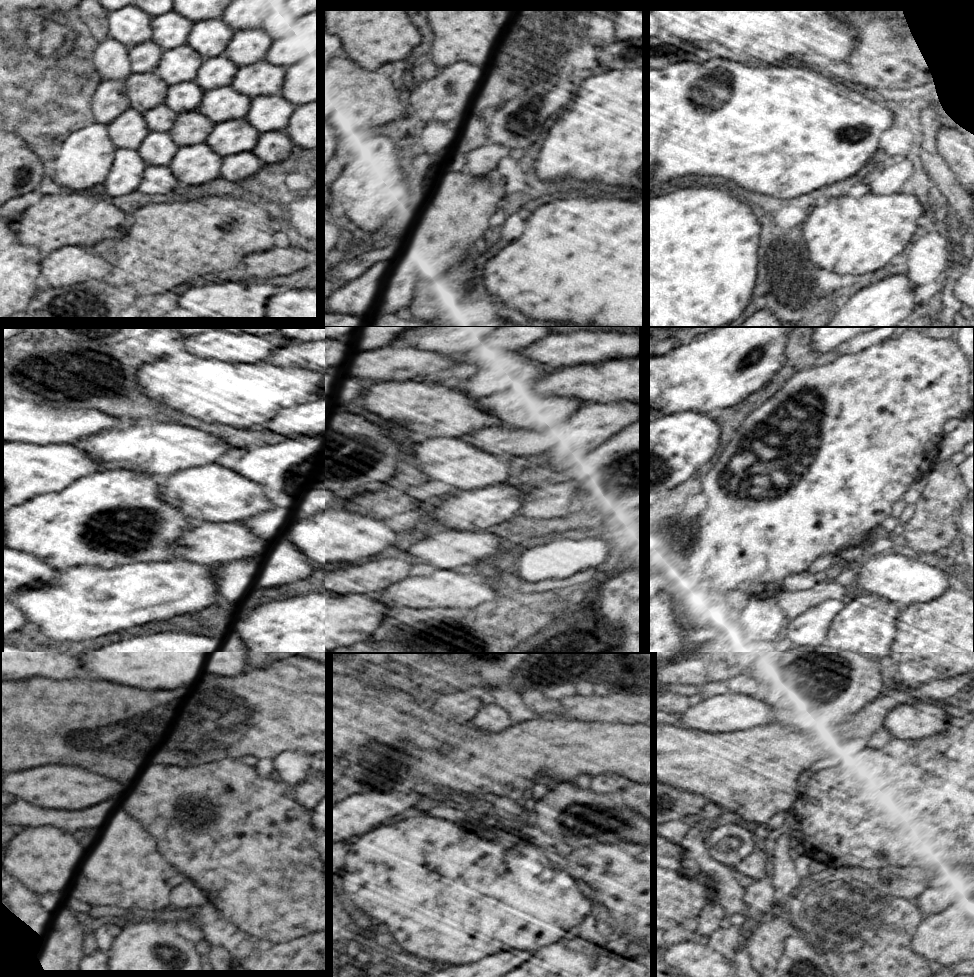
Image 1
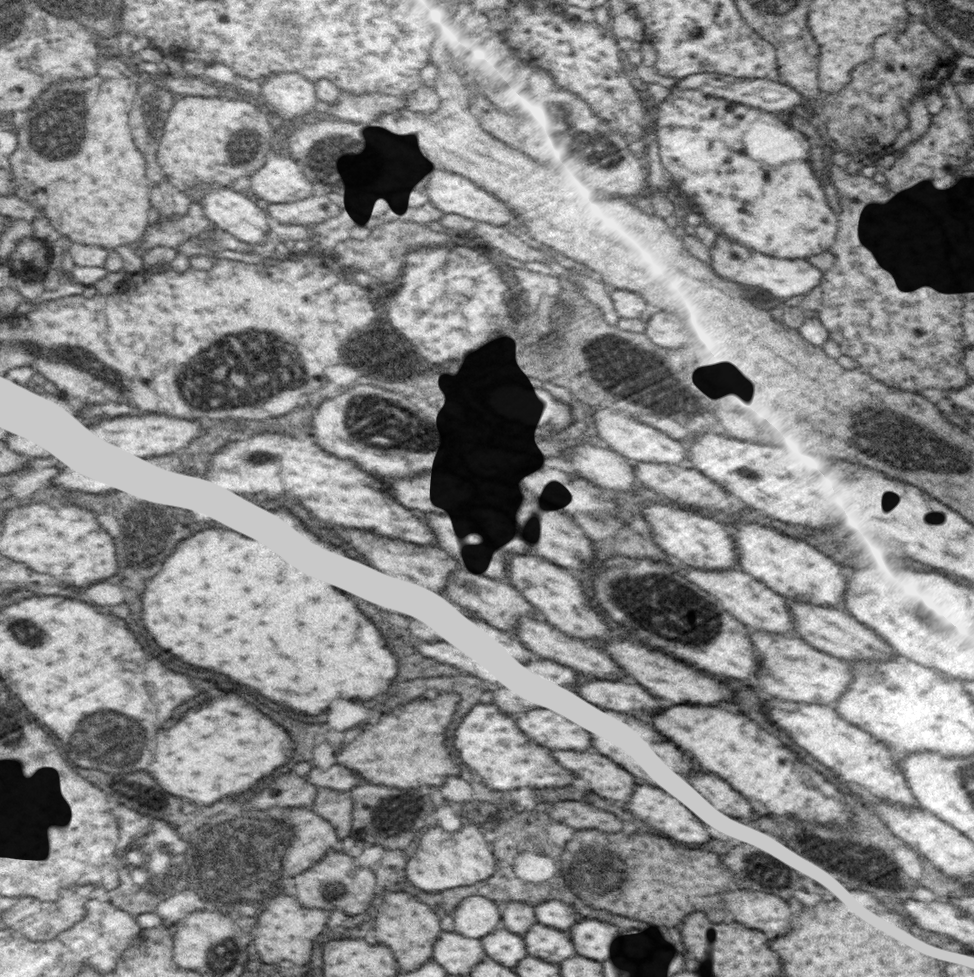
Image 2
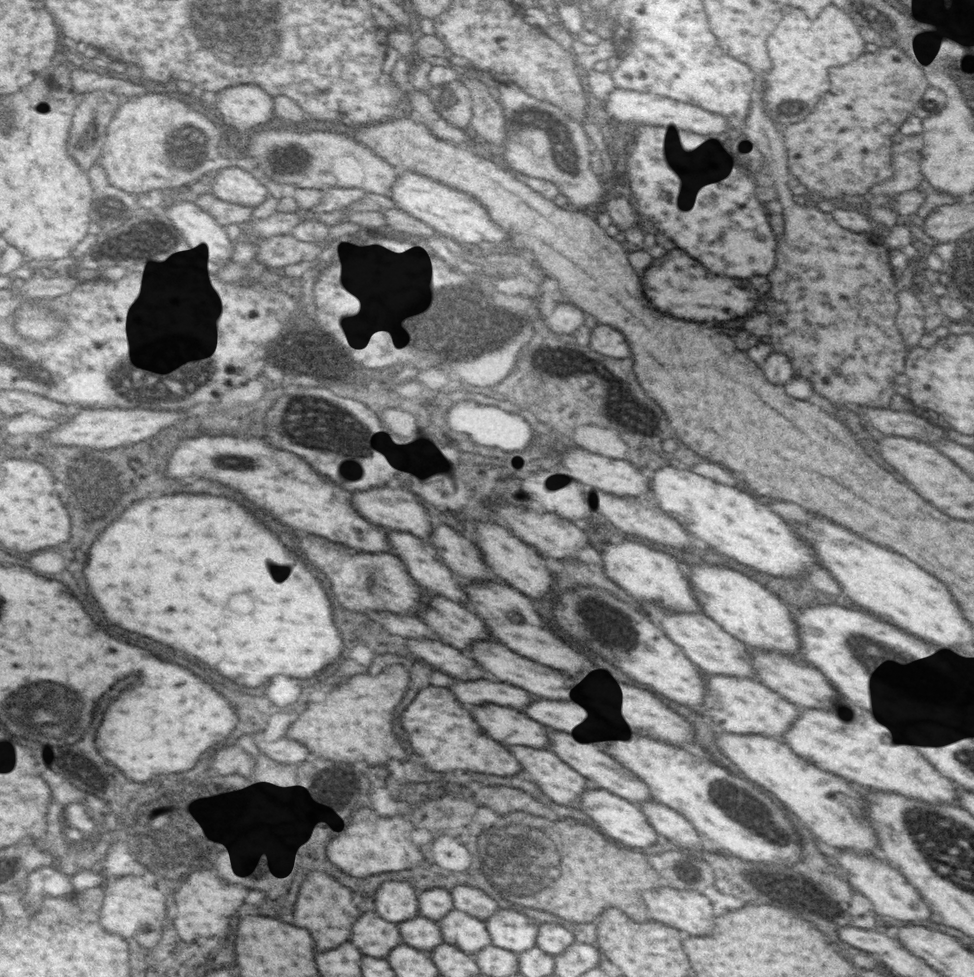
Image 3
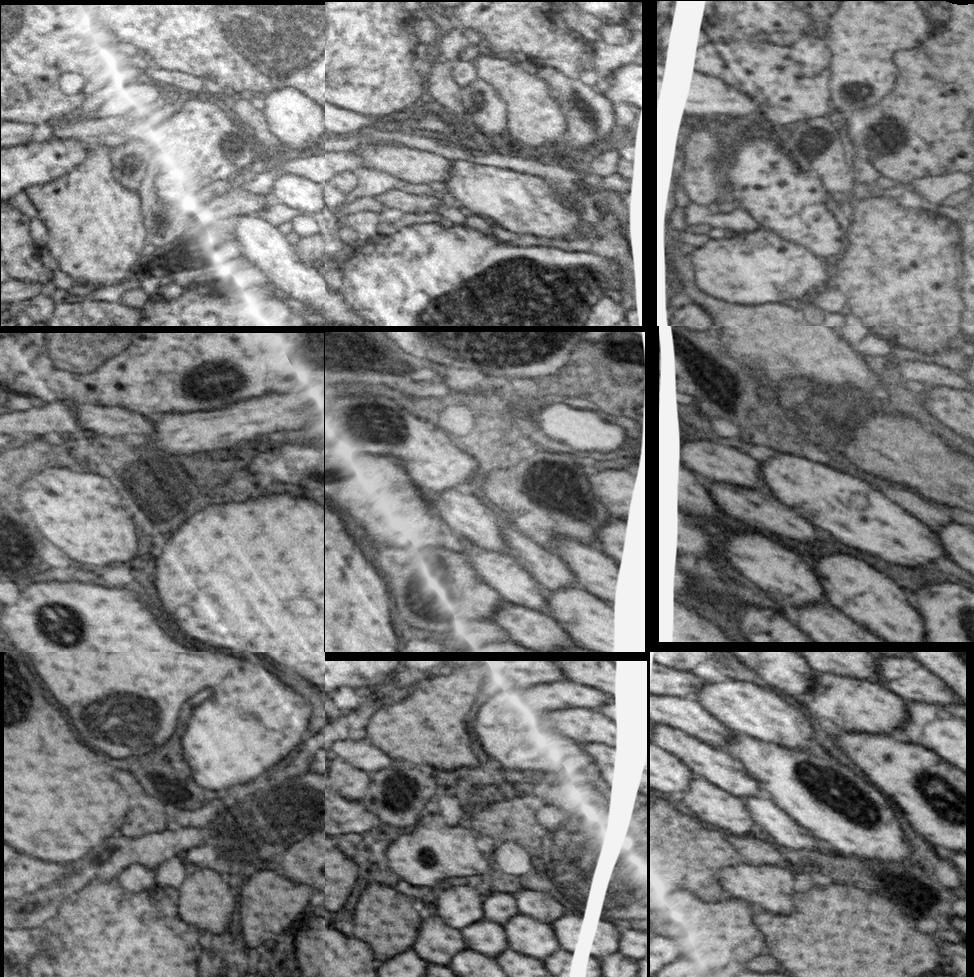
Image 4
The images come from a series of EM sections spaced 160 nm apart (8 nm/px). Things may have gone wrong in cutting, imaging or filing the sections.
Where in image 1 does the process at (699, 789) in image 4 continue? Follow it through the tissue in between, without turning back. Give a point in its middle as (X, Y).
(237, 301)

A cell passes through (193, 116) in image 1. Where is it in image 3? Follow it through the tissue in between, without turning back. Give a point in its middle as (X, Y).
(499, 964)

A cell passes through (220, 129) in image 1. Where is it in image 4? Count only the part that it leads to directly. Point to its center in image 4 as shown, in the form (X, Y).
(526, 936)

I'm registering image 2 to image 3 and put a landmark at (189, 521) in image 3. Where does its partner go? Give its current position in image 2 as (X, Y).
(246, 546)

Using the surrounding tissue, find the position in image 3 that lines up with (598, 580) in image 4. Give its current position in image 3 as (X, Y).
(557, 590)

